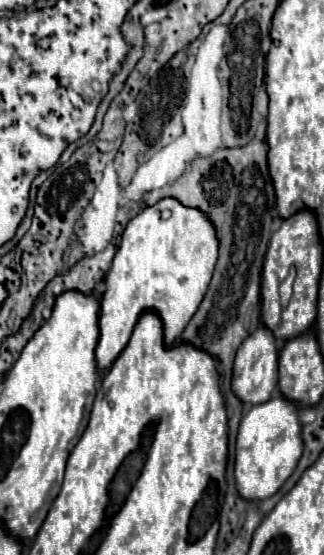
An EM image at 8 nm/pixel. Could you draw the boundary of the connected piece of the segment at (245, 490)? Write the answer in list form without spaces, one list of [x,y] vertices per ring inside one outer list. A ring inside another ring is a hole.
[[[282,396],[270,398],[264,404],[252,406],[248,414],[240,422],[238,438],[236,438],[236,464],[234,478],[238,494],[248,500],[266,500],[274,496],[280,486],[294,472],[300,454],[302,454],[302,428],[296,416],[296,404],[288,402]]]

